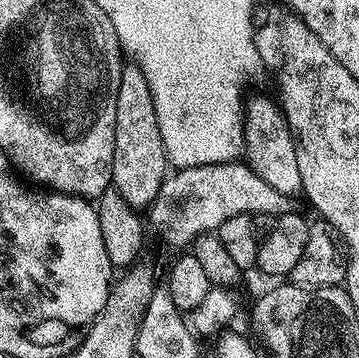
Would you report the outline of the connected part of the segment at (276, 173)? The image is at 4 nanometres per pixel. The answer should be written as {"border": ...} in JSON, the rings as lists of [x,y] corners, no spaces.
{"border":[[[256,96],[245,103],[242,114],[242,146],[245,161],[266,184],[291,196],[302,190],[296,143],[293,142],[292,132],[275,99]]]}

